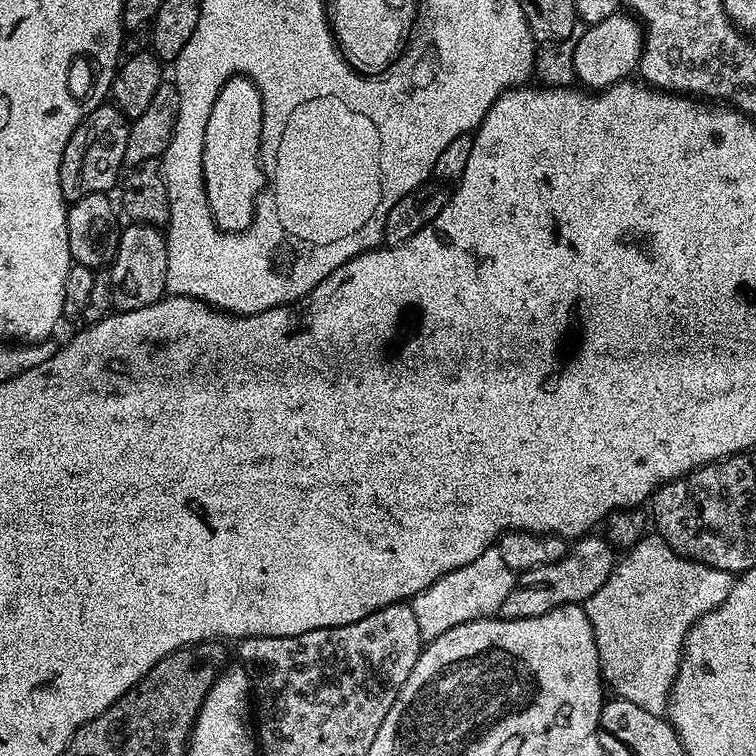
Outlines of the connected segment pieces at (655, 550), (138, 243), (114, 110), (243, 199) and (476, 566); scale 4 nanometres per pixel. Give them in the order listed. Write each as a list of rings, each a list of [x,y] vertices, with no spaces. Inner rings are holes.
[[[655,534],[645,535],[623,556],[621,561],[619,559],[613,565],[610,578],[583,605],[598,648],[608,648],[608,640],[612,640],[612,644],[628,644],[628,648],[612,648],[612,652],[616,652],[616,656],[612,656],[612,676],[602,676],[603,681],[608,685],[611,680],[616,680],[616,684],[620,684],[620,680],[640,680],[640,688],[650,688],[650,684],[668,684],[672,687],[680,669],[676,652],[683,652],[684,644],[676,644],[676,624],[668,628],[668,620],[676,620],[676,612],[684,612],[684,620],[694,622],[699,616],[705,616],[726,602],[726,594],[730,594],[734,583],[733,573],[680,556]],[[636,592],[644,592],[644,596],[668,596],[668,600],[664,600],[664,604],[656,604],[656,600],[644,600],[644,604],[636,604]],[[644,628],[660,628],[660,632],[644,632]]]
[[[129,223],[120,234],[118,250],[116,257],[113,258],[110,265],[110,273],[107,277],[110,285],[110,294],[112,295],[112,306],[117,312],[129,312],[130,310],[144,309],[154,302],[164,299],[168,292],[166,286],[166,262],[168,261],[168,242],[165,233],[159,227],[152,224]]]
[[[112,102],[99,104],[91,114],[84,117],[62,154],[60,185],[65,201],[81,200],[90,194],[108,194],[112,187],[117,187],[122,176],[120,168],[125,167],[129,127],[130,120]]]
[[[239,74],[227,77],[206,122],[201,158],[205,196],[222,232],[247,232],[255,214],[256,199],[266,184],[260,163],[261,130],[262,98],[256,84]]]
[[[496,546],[478,554],[474,562],[466,562],[466,566],[458,566],[444,573],[429,588],[422,589],[410,601],[421,637],[430,641],[446,634],[446,630],[454,630],[454,626],[495,617],[516,583],[517,573],[512,572],[510,566],[506,566],[506,562],[502,562],[502,554]]]

